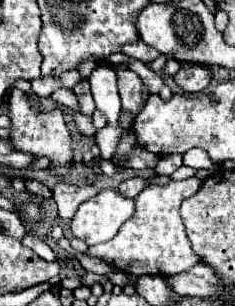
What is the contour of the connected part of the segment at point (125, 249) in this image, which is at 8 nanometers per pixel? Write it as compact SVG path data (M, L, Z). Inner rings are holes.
M187 178L181 182L169 182L167 186L147 186L135 198L135 214L121 226L119 234L113 240L91 246L87 254L97 256L133 276L139 274L171 276L195 266L201 260L191 250L191 242L185 234L183 220L179 216L179 206L185 198L193 196L201 184L203 184L201 178Z

